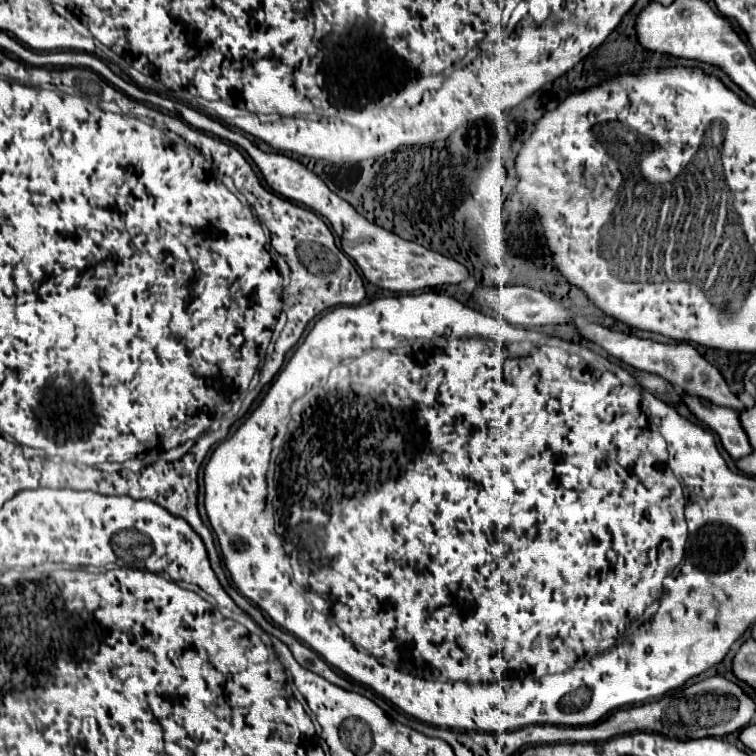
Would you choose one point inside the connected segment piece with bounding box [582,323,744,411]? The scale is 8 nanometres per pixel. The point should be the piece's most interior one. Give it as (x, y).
(680, 363)

